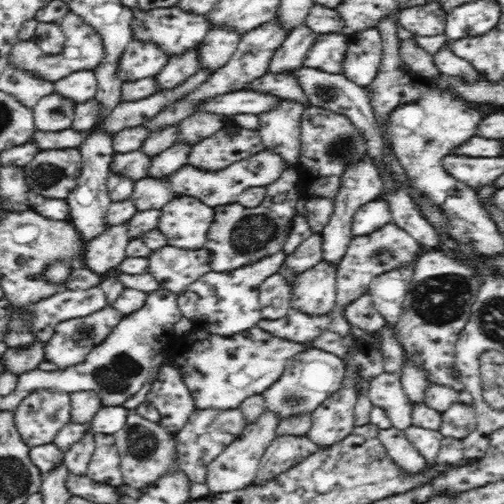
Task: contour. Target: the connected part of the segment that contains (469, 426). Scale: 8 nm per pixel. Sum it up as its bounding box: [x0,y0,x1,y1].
[439,402,476,440]

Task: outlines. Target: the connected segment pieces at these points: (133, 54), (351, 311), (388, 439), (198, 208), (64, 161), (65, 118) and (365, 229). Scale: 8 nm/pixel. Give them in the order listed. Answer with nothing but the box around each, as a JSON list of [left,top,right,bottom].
[[116,40,170,81],[343,292,385,333],[379,427,427,475],[157,195,214,250],[23,148,82,200],[34,94,77,132],[352,198,391,237]]

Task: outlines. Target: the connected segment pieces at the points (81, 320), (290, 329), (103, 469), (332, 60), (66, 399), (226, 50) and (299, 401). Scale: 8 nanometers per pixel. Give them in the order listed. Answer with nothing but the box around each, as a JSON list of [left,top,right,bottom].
[[38,305,125,372],[257,308,331,344],[87,433,124,488],[303,33,347,74],[15,388,71,447],[197,24,241,71],[261,347,345,420]]

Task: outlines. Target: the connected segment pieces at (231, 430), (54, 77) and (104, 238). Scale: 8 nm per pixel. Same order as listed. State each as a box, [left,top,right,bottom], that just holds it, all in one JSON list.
[[175,408,246,484],[8,11,104,83],[81,222,130,275]]

